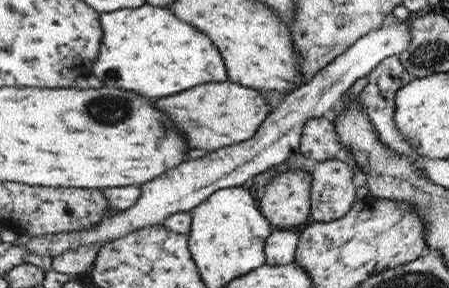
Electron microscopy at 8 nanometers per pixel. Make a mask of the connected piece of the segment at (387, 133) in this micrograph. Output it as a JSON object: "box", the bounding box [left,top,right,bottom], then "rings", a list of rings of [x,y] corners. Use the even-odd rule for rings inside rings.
{"box":[358,56,423,164],"rings":[[[392,56],[385,58],[384,61],[381,62],[379,66],[376,66],[366,77],[367,85],[365,85],[363,90],[358,94],[359,101],[361,101],[361,105],[363,105],[365,115],[367,115],[369,121],[373,123],[373,129],[377,131],[377,137],[381,139],[383,145],[387,145],[389,149],[393,149],[395,153],[409,157],[411,164],[413,161],[422,161],[423,157],[409,146],[409,142],[403,138],[403,134],[401,134],[401,131],[397,128],[396,123],[396,94],[399,93],[401,87],[407,86],[408,83],[413,80],[413,75],[408,71],[408,68],[401,63],[398,56]]]}

